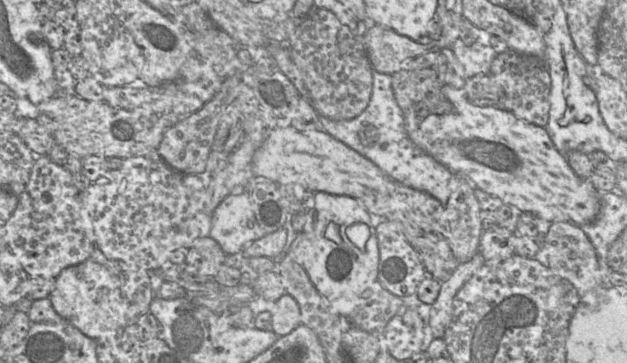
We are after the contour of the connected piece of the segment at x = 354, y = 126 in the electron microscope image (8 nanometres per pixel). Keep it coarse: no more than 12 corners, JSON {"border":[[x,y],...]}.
{"border":[[391,75],[366,109],[320,128],[445,206],[458,175],[415,145]]}

